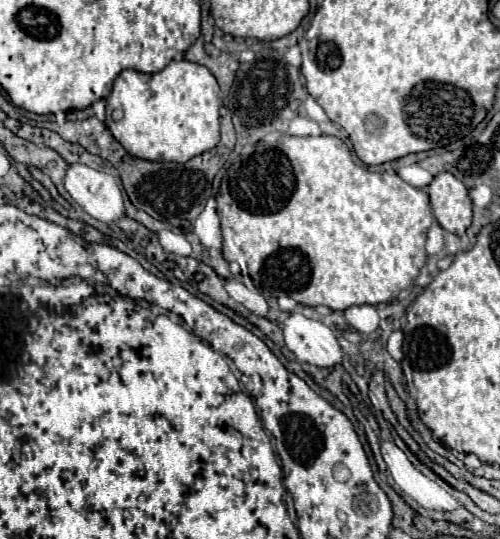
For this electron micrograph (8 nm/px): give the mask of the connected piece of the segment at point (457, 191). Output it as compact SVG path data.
M451 172L437 174L427 186L433 216L451 234L463 236L471 226L471 198L465 184Z

